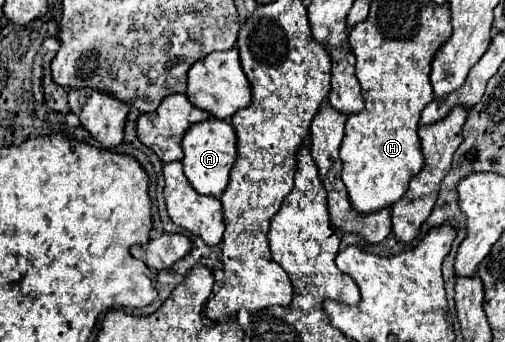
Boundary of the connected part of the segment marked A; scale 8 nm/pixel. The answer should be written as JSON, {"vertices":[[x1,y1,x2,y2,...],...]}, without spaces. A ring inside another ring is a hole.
{"vertices":[[210,117,206,121,196,123,192,129,188,129,182,137,182,151,184,151,184,173,190,181,190,185,200,195,212,195,220,197,222,191,228,185,230,169,236,161,236,133,230,121,222,121,216,117]]}

